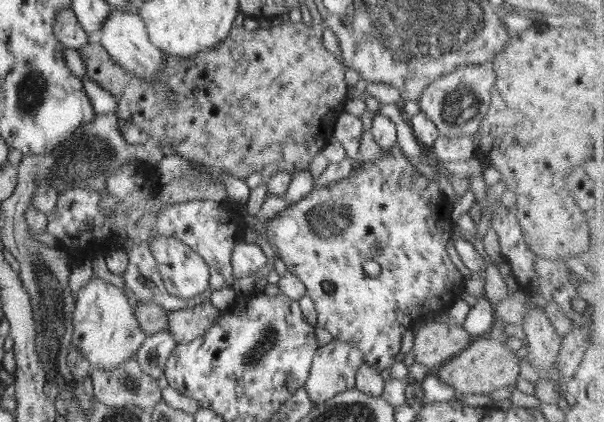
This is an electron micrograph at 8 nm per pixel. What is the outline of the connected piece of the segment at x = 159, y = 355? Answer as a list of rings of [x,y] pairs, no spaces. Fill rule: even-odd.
[[[167,330],[147,335],[137,350],[140,368],[157,380],[165,374],[166,361],[176,345],[177,342]]]

